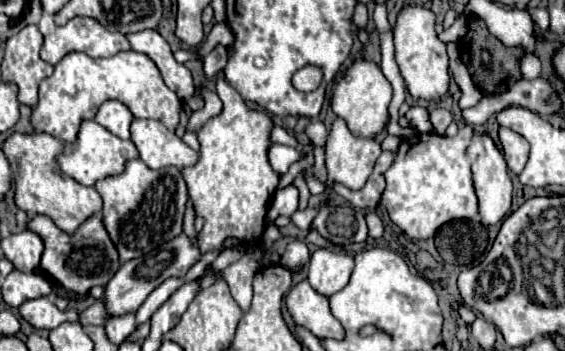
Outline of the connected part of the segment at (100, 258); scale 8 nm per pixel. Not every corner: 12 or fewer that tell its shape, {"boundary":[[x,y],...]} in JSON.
{"boundary":[[97,214],[73,234],[47,216],[27,230],[41,268],[71,292],[105,286],[117,250]]}

